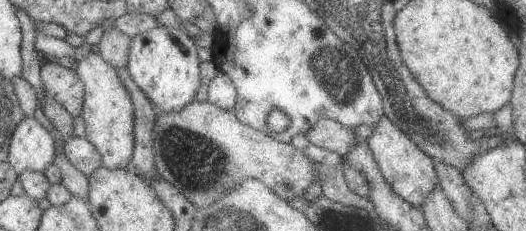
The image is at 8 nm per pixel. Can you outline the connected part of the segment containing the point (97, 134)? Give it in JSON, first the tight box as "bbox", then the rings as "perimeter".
{"bbox":[76,49,137,169],"perimeter":[[[97,49],[78,61],[76,70],[87,88],[84,117],[88,122],[88,139],[104,155],[104,166],[128,169],[134,164],[137,148],[136,105],[132,93],[129,93],[119,69],[111,65]]]}

